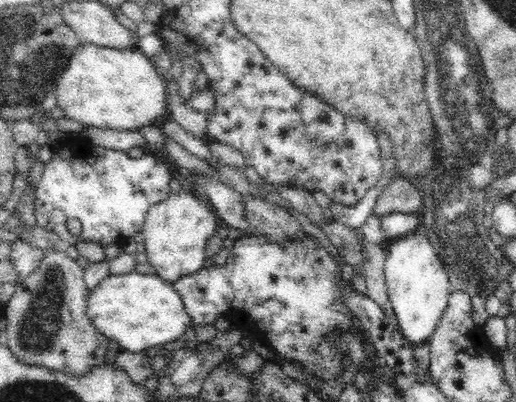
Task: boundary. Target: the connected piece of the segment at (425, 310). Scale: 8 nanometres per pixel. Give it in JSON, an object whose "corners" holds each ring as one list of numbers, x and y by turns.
{"corners":[[421,230,392,239,386,250,383,270,388,297,398,320,399,331,415,347,425,343,434,333,452,291,451,281,438,252]]}

